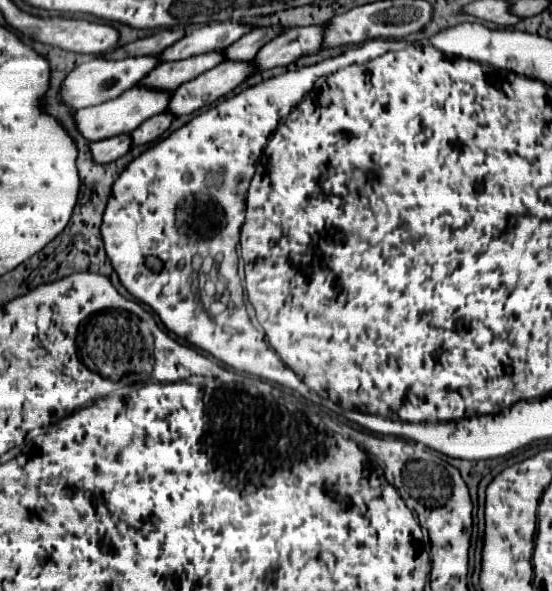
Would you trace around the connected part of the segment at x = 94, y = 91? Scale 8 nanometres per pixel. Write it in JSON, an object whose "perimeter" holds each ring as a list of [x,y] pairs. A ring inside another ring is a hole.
{"perimeter":[[[137,56],[137,58],[127,58],[127,60],[103,60],[103,58],[95,58],[91,62],[85,62],[81,66],[75,66],[65,80],[61,82],[61,90],[59,90],[59,100],[71,108],[73,112],[79,108],[87,108],[87,106],[97,106],[103,104],[107,100],[113,100],[115,96],[123,94],[125,90],[133,88],[143,76],[147,76],[147,72],[151,72],[151,68],[155,68],[159,62],[155,56],[145,58],[145,56]]]}

